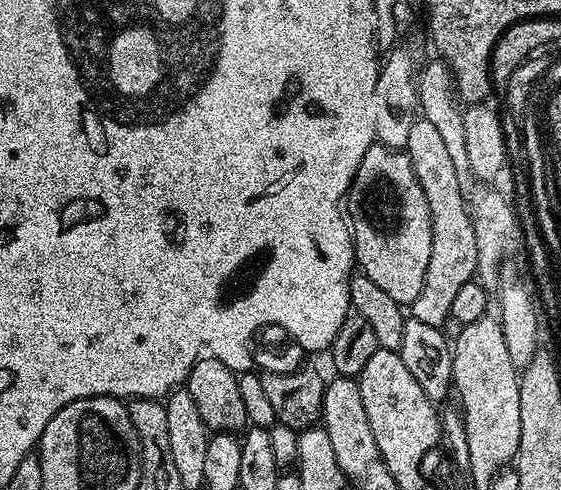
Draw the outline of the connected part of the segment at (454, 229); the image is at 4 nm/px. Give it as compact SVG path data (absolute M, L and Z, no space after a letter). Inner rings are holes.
M416 118L409 130L405 151L413 162L413 174L417 174L421 190L425 190L425 202L429 202L433 226L433 244L429 250L429 270L425 270L425 286L421 286L421 294L417 294L417 298L413 298L409 305L409 316L417 322L443 328L451 320L453 297L460 292L461 286L465 286L465 282L476 279L479 270L475 221L465 199L465 190L457 182L453 158L439 131L433 127L433 122Z

